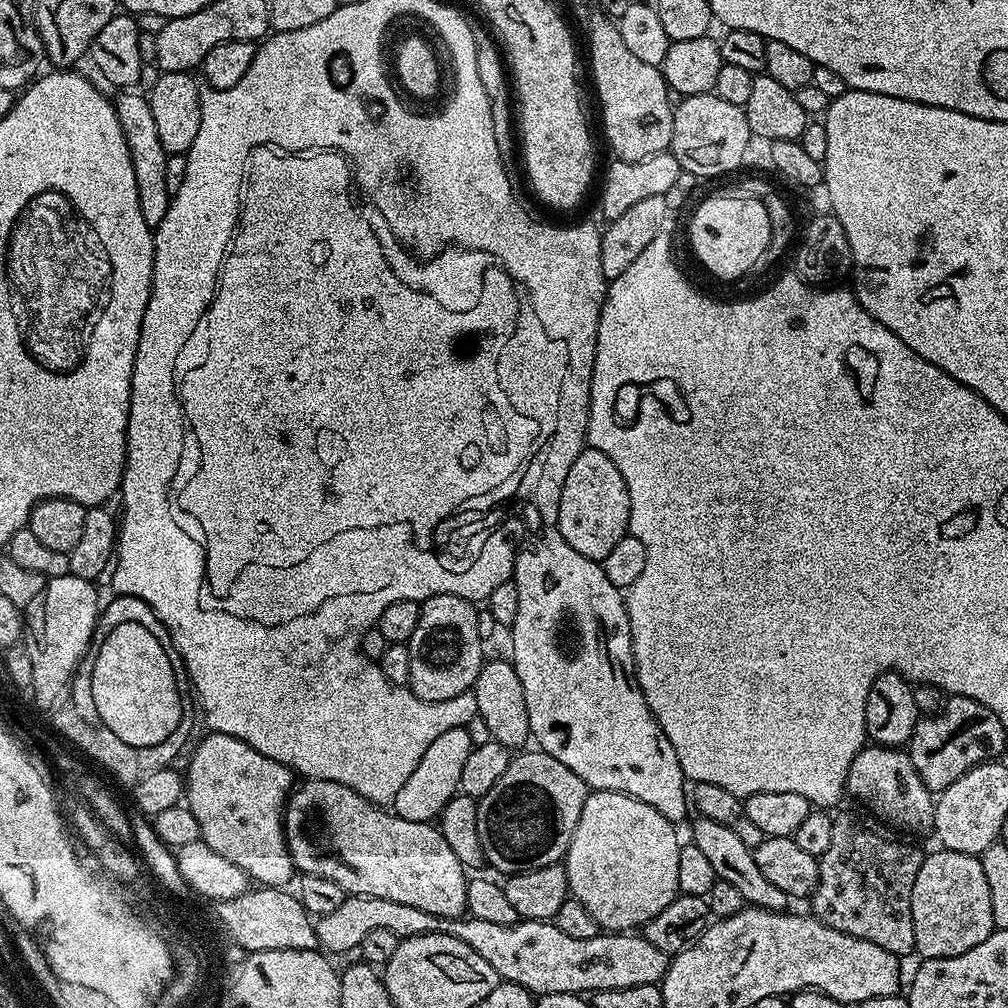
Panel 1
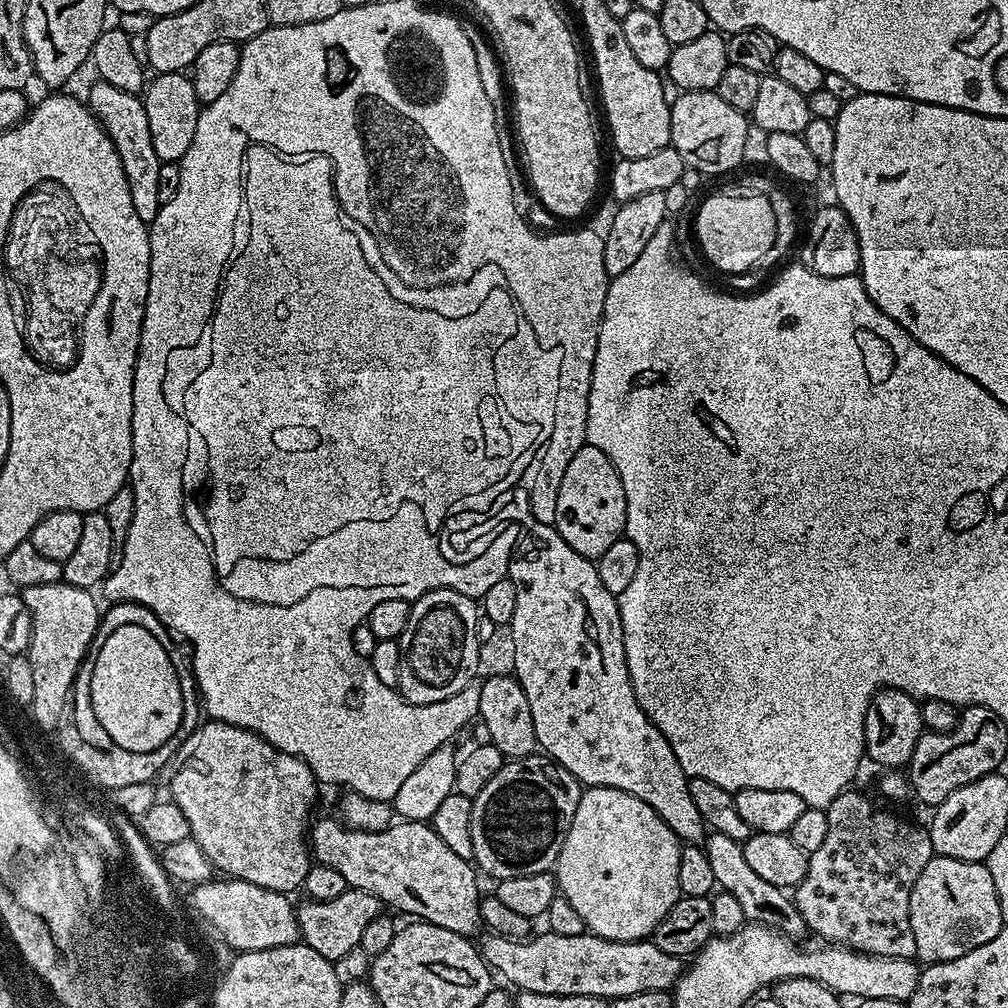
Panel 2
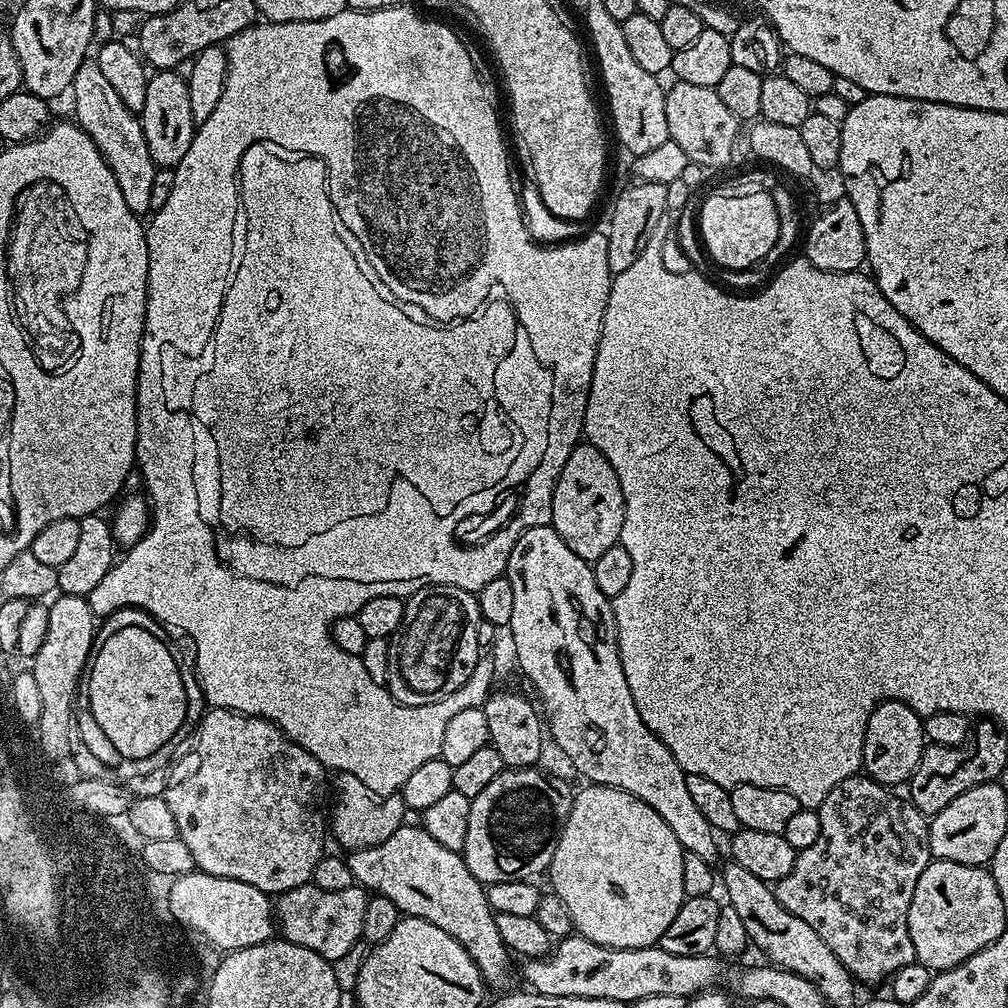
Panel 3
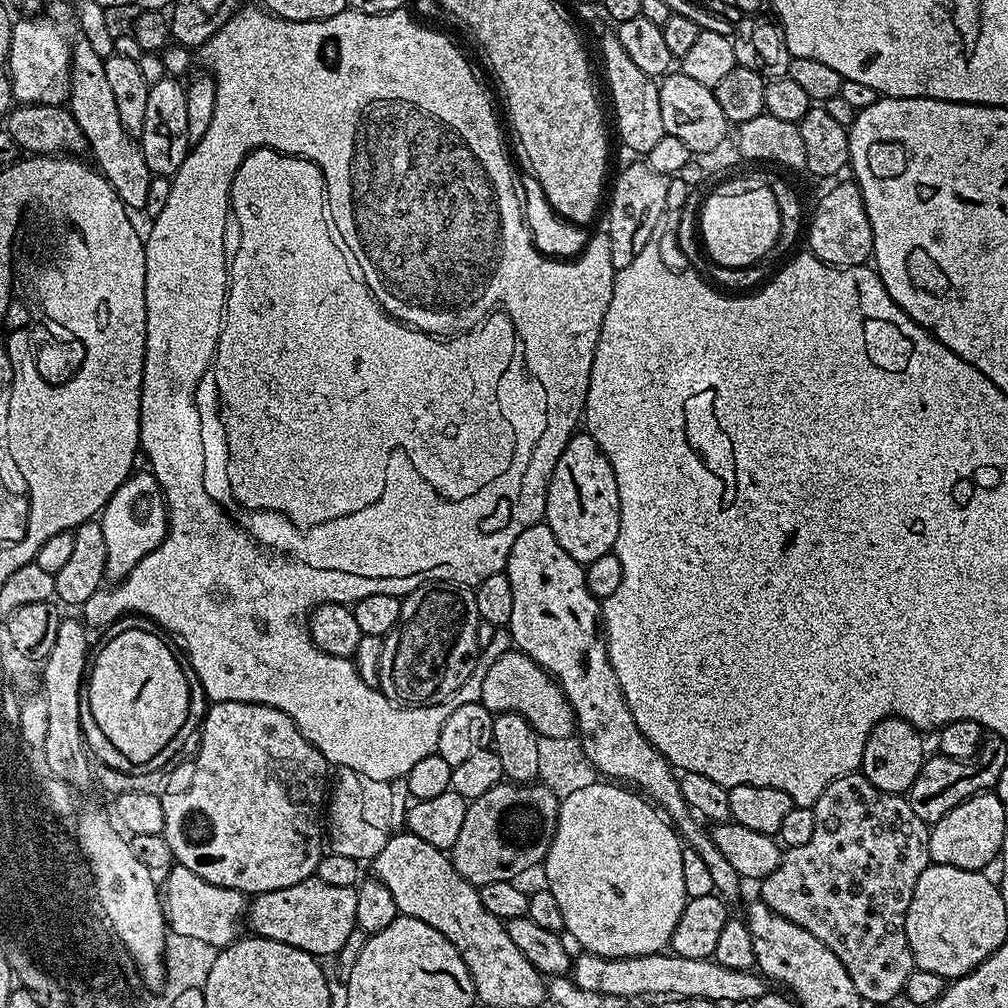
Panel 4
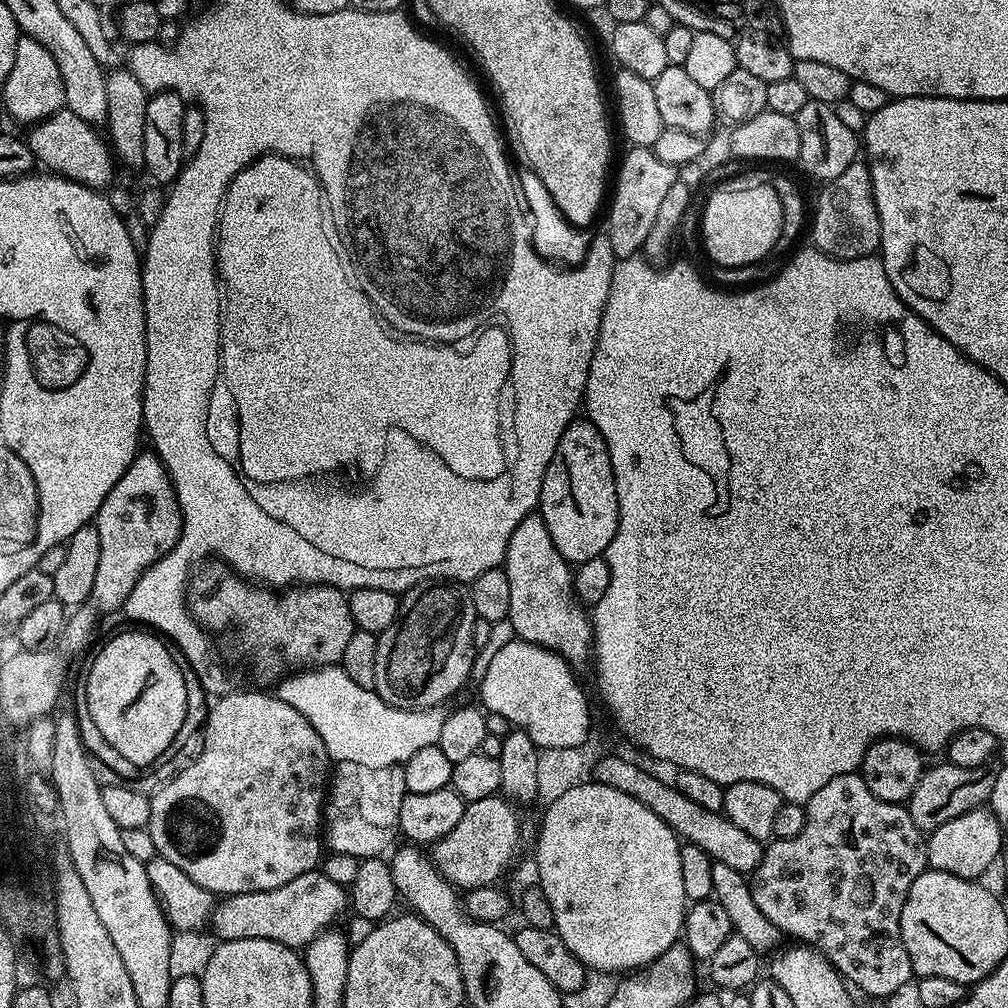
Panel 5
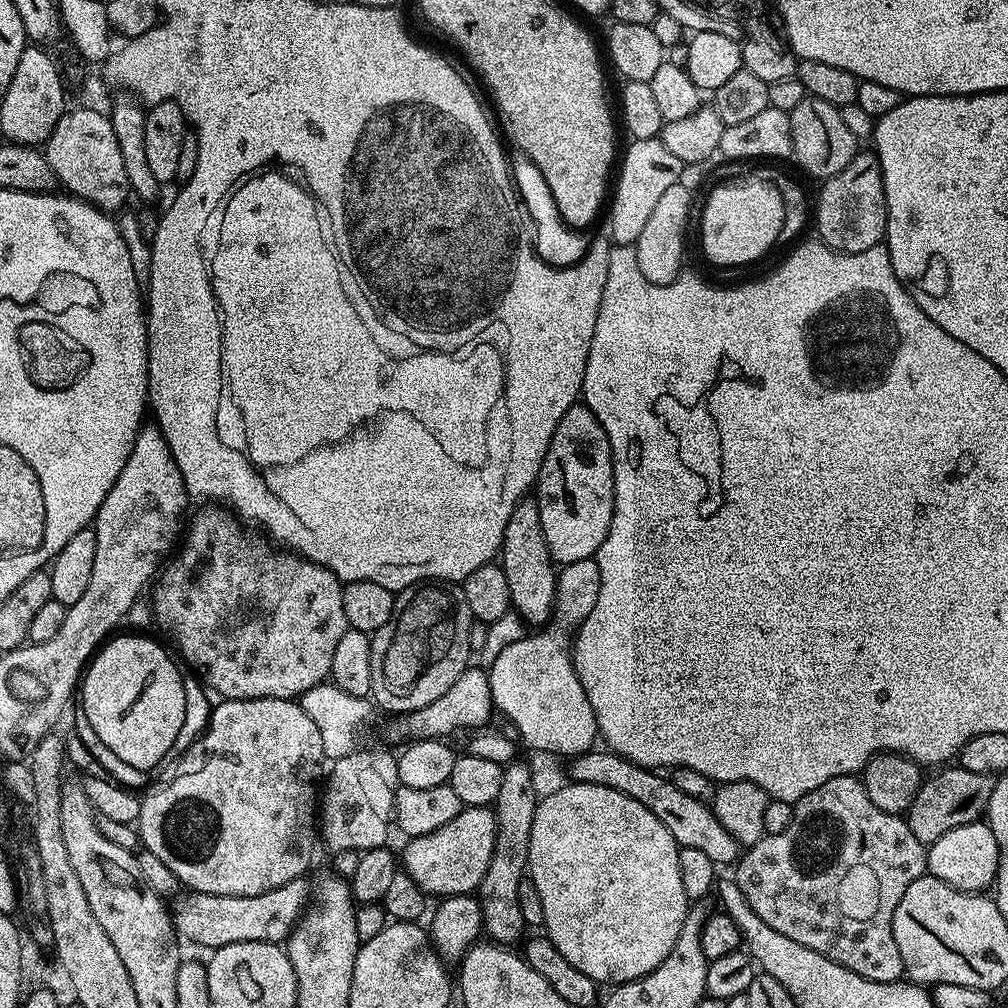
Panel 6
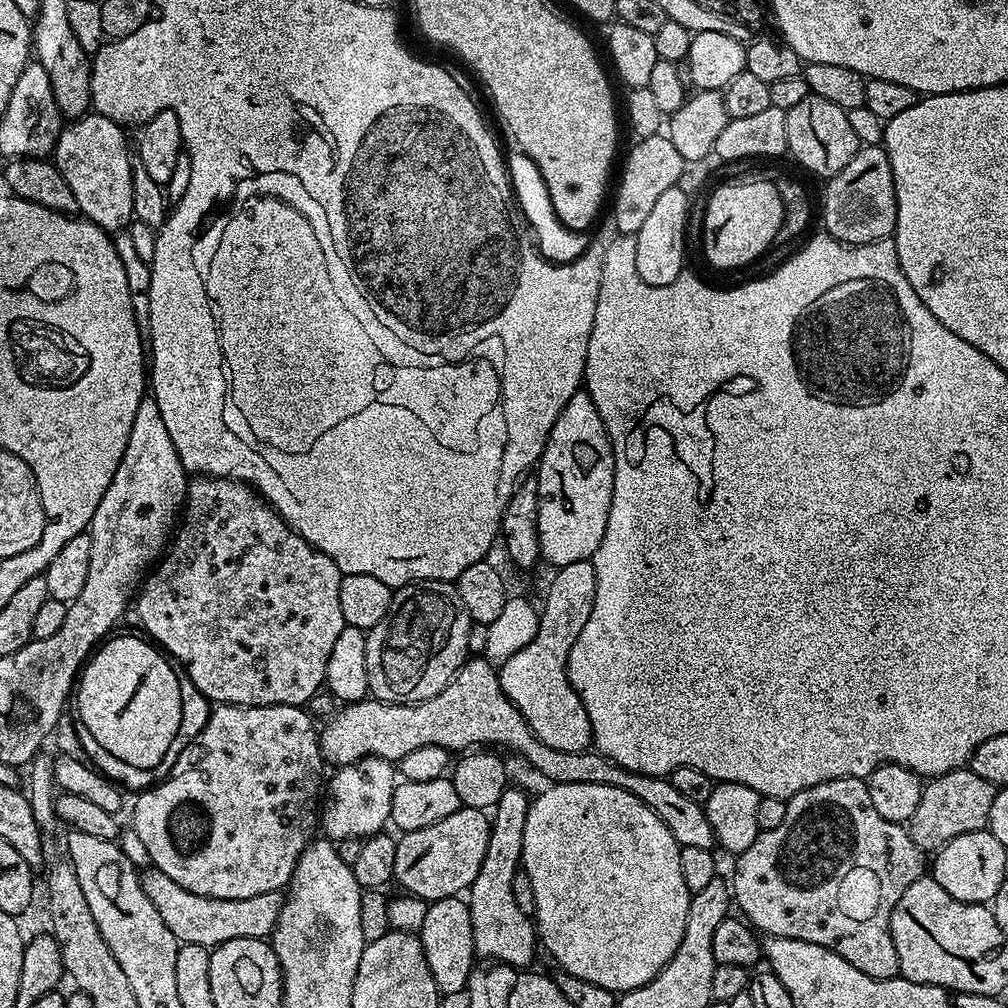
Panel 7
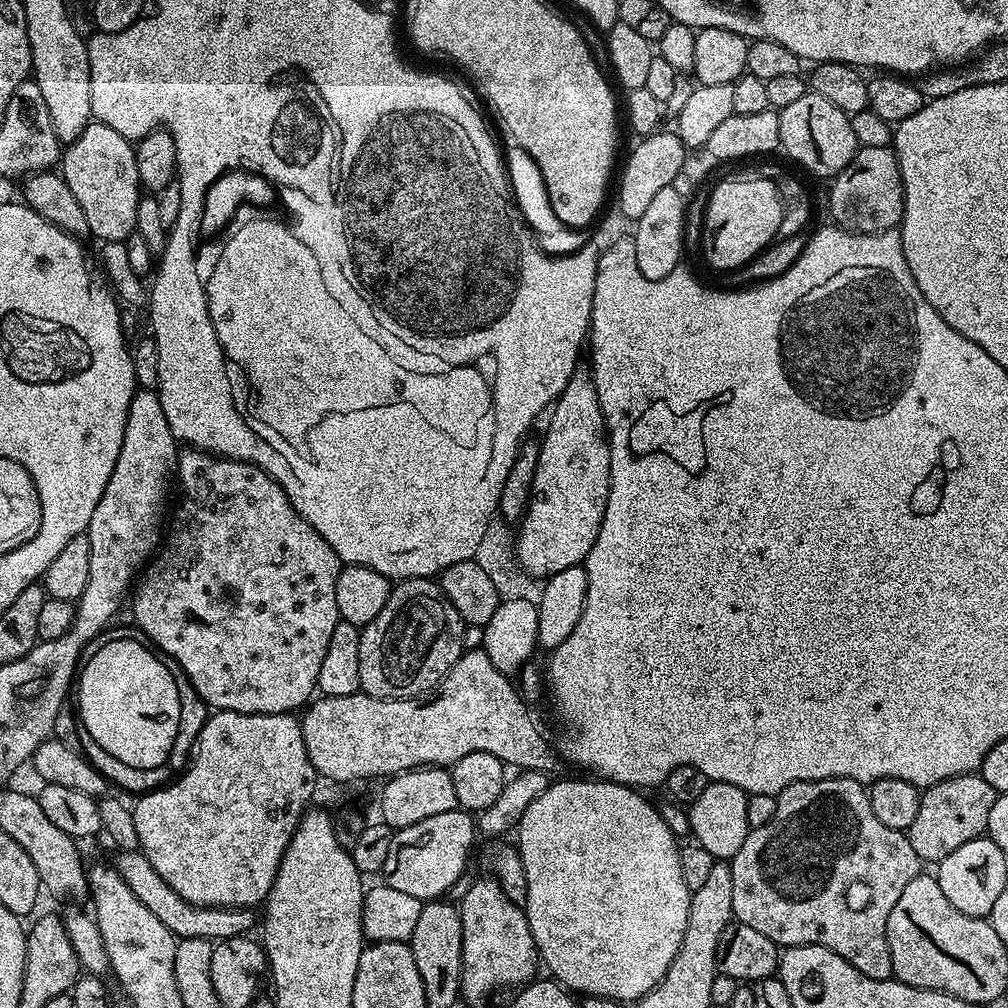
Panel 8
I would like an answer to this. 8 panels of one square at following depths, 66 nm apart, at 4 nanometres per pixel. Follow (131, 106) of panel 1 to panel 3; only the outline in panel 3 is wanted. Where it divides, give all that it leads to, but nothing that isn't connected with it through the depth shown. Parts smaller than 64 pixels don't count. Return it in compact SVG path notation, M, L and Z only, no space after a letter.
M92 58L85 59L84 64L78 66L78 74L74 74L70 96L73 96L72 108L76 111L75 123L79 124L80 129L91 138L94 146L98 146L110 170L114 170L114 178L118 181L118 187L122 189L122 199L126 202L126 206L130 206L130 210L136 216L147 217L152 212L150 190L154 187L154 174L157 166L154 158L150 158L150 146L146 146L146 134L140 125L139 115L132 112L130 106L122 102L122 98L118 98L114 86L110 86L109 80L103 76L102 70L98 70L95 59Z

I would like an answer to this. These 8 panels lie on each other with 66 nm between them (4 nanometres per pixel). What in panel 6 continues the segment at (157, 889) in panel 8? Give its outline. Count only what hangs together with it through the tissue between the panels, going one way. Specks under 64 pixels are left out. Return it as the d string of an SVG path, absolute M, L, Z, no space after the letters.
M307 879L291 880L277 889L268 893L254 894L253 897L234 897L226 894L199 894L193 893L176 910L174 910L173 924L176 925L177 933L185 941L192 940L194 943L215 950L222 946L230 946L234 942L266 942L267 944L280 944L287 941L301 916L304 915L310 904L310 884Z

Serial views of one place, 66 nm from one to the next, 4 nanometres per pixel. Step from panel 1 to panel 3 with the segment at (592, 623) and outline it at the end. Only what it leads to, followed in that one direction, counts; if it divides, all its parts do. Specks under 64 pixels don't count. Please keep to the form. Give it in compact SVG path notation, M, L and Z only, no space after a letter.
M534 526L527 528L518 542L514 542L506 575L514 589L514 614L510 614L508 626L514 634L516 667L532 683L539 707L545 713L552 712L546 716L546 732L551 743L553 740L564 751L565 758L585 776L585 781L634 794L634 798L646 802L646 806L650 806L650 810L657 812L662 822L674 830L674 838L678 838L685 852L703 858L710 865L719 865L718 833L712 829L710 822L706 822L698 806L694 806L682 766L678 766L668 746L648 729L646 722L642 722L642 714L638 714L638 706L634 706L634 697L630 694L630 686L622 670L622 658L618 654L612 601L602 594L602 590L598 590L592 564L578 558L578 554L562 542L551 526Z

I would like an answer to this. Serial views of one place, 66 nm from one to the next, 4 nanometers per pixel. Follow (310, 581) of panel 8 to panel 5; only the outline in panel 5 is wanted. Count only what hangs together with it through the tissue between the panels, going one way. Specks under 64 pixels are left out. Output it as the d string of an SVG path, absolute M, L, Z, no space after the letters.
M223 562L205 563L191 577L186 595L188 611L201 628L212 634L232 628L248 651L253 670L274 674L276 678L285 670L339 665L350 638L358 630L350 614L348 596L341 589L329 584L301 584L273 590L236 575Z

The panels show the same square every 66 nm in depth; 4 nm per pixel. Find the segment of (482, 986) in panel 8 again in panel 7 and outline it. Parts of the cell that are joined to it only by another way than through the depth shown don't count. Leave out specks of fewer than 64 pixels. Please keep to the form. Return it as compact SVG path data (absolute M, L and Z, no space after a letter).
M510 786L498 798L490 816L490 842L482 870L474 878L472 887L466 893L470 910L470 926L474 932L474 946L477 957L489 956L489 961L511 964L517 970L524 970L538 952L538 937L533 917L514 902L514 878L521 871L520 851L522 830L526 830L526 814L530 796L522 789Z

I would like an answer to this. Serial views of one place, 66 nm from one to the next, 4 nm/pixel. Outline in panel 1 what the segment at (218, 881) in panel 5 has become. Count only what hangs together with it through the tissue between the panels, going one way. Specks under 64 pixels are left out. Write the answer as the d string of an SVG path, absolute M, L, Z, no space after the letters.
M209 731L207 735L208 737L197 748L193 747L191 749L192 760L189 762L186 771L186 806L194 814L194 818L198 818L200 839L206 842L206 846L210 846L210 850L214 850L216 853L222 854L222 858L227 858L228 861L234 862L234 866L238 866L238 870L242 870L247 874L249 881L269 888L279 889L281 886L288 886L292 876L294 880L294 865L292 855L288 849L288 839L284 837L284 809L294 788L294 783L292 784L292 779L294 779L292 769L287 768L282 762L274 762L274 758L266 758L266 754L258 754L258 750L254 750L254 746L250 746L238 738L230 738L230 734Z

